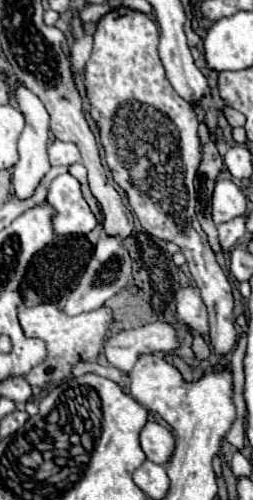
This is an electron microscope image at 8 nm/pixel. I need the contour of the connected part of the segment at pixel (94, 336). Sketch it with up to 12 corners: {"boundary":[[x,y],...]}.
{"boundary":[[56,304],[22,308],[26,336],[44,338],[48,358],[26,380],[44,388],[96,360],[112,310],[68,316]]}

